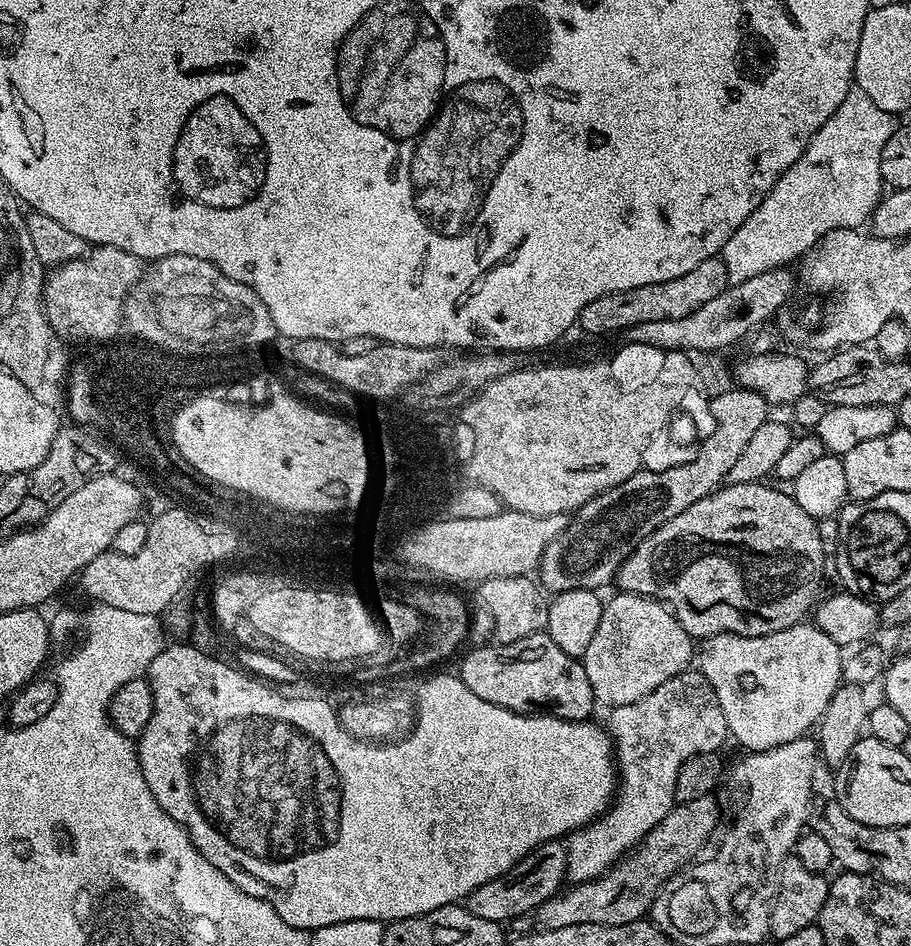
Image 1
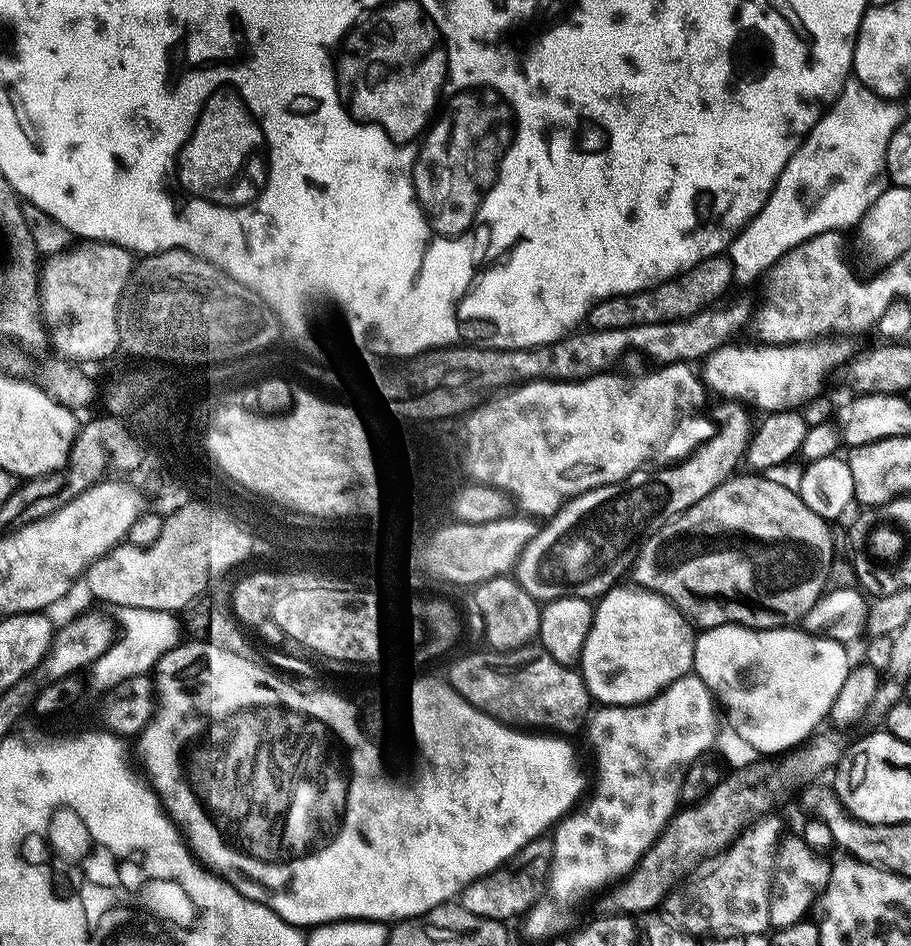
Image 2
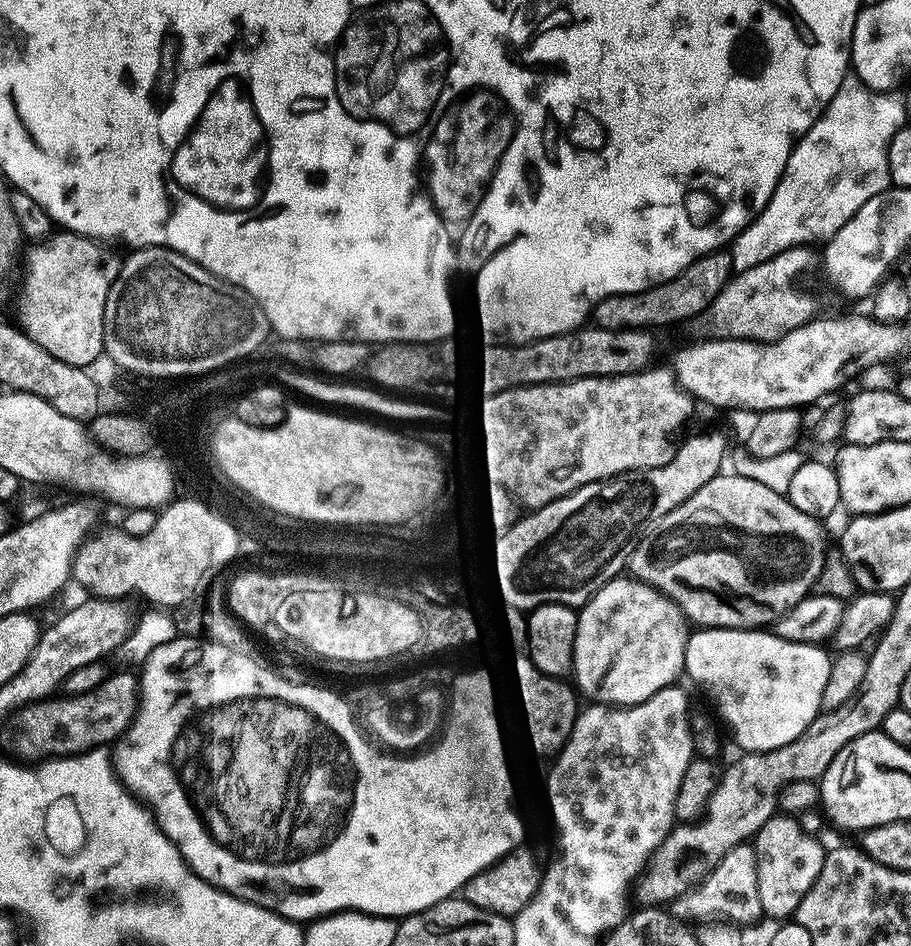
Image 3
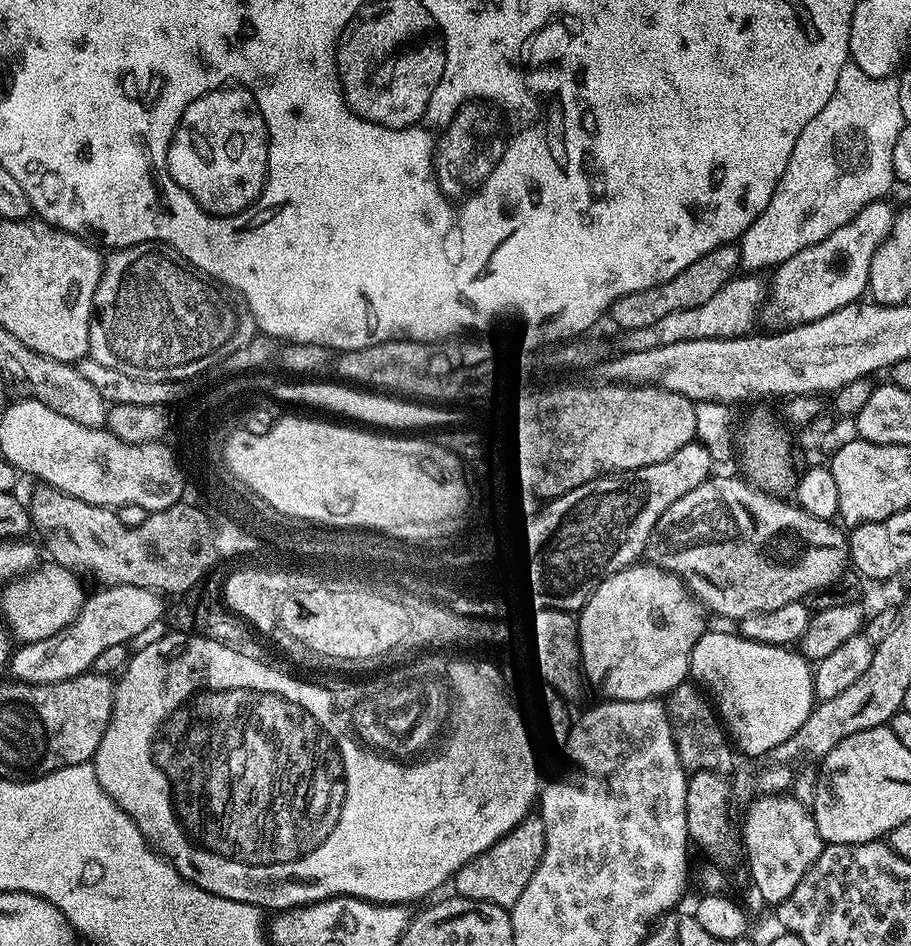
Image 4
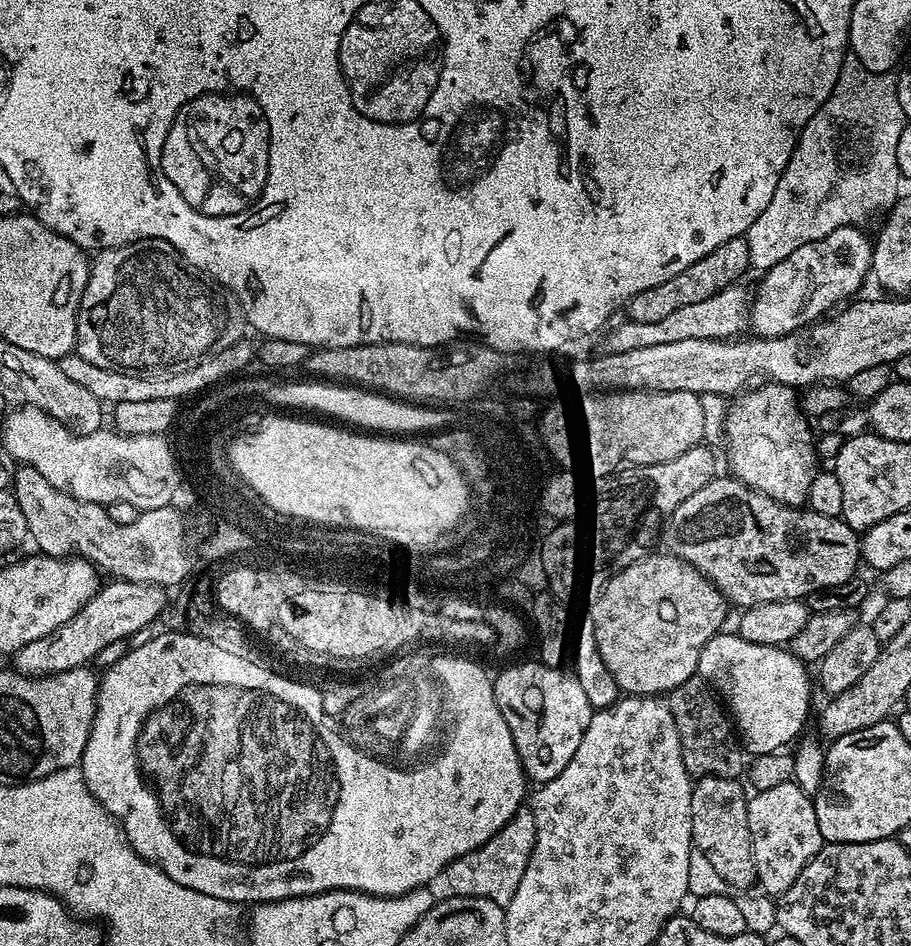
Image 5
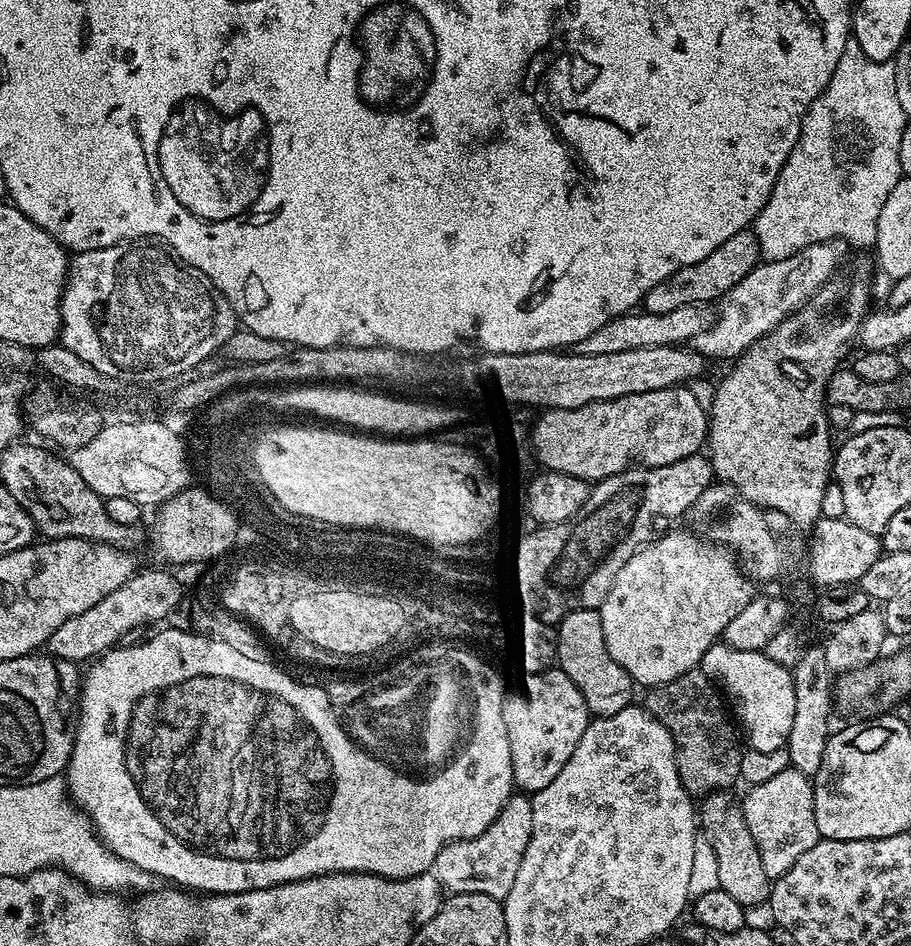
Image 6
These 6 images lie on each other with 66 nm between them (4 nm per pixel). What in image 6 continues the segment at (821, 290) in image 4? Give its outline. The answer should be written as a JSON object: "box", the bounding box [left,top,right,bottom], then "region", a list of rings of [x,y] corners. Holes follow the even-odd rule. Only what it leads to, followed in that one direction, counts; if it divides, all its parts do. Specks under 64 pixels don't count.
{"box":[695,240,850,361],"region":[[[828,240],[825,244],[806,246],[790,258],[764,260],[757,264],[754,270],[750,270],[750,274],[746,274],[746,278],[742,278],[742,282],[738,282],[738,286],[734,286],[718,301],[718,311],[712,323],[708,325],[705,332],[696,336],[695,351],[705,358],[713,356],[716,360],[735,361],[736,357],[741,356],[752,344],[756,344],[757,341],[763,340],[769,332],[773,332],[787,316],[792,315],[793,312],[799,312],[825,284],[829,283],[837,275],[836,267],[843,262],[844,255],[848,251],[850,248],[845,241]]]}

